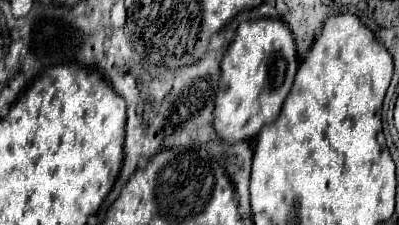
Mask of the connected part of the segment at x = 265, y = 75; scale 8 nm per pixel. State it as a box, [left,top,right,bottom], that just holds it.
[213,18,299,142]

